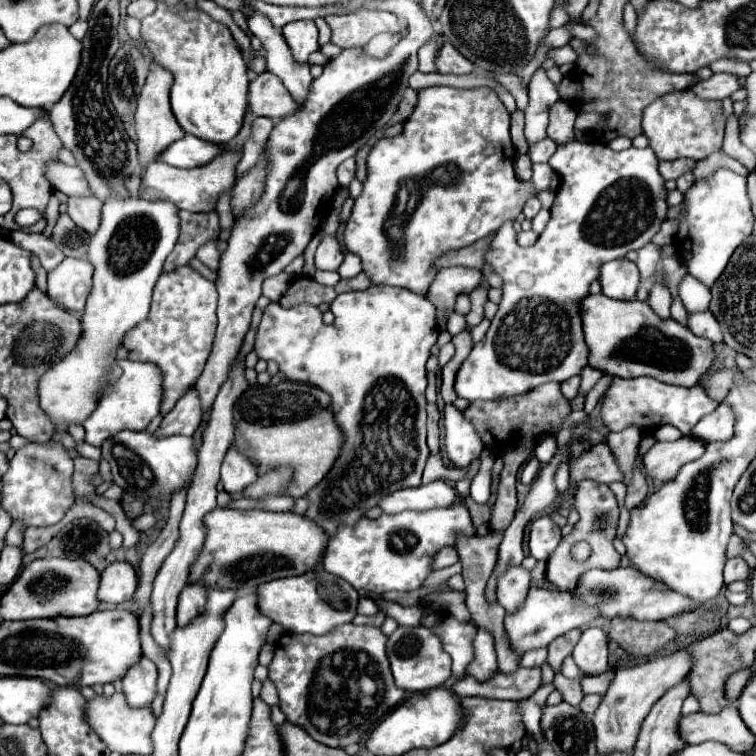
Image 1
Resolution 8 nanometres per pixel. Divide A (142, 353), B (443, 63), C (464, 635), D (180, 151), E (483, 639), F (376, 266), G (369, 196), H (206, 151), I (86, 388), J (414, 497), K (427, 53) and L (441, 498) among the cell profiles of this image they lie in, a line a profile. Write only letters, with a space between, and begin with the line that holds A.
A
B
C
D H
E
F G
I
J L
K

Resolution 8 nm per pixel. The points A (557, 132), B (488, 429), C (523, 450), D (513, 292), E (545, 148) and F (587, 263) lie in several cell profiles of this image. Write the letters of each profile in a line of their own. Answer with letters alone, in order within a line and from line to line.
A
B C
D F
E

